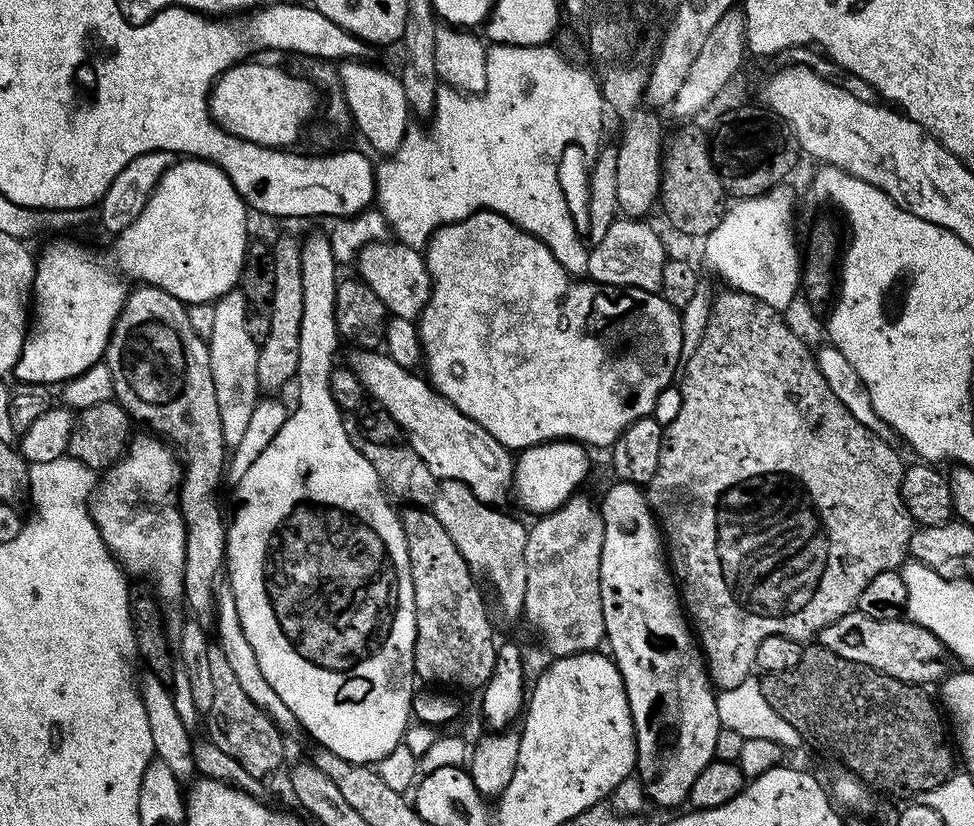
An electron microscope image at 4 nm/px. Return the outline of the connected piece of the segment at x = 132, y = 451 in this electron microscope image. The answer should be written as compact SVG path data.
M147 434L148 436L133 435L127 442L123 456L119 459L119 463L113 464L111 468L103 473L102 479L99 481L98 487L94 492L94 499L91 501L92 520L96 523L96 528L100 532L100 537L104 540L104 545L108 547L112 555L116 557L116 563L124 569L129 577L141 576L154 589L155 595L159 597L165 605L176 604L185 599L184 597L184 567L186 566L186 544L187 530L184 525L184 515L180 510L180 485L182 483L182 465L178 459L177 453L161 437L155 434Z

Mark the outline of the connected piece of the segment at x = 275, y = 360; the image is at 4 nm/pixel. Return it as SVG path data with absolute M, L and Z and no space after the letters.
M290 236L273 243L275 262L274 298L271 300L270 333L260 345L258 378L263 391L276 392L284 382L295 377L300 349L300 326L302 320L301 243Z

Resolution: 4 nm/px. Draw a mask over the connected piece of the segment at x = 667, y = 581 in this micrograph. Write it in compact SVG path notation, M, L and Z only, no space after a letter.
M623 482L613 483L613 488L604 496L602 500L602 511L604 513L604 537L602 538L602 566L600 567L600 593L602 594L602 618L604 619L604 634L606 637L606 648L611 659L616 661L616 668L620 672L620 677L626 690L626 698L630 706L630 714L634 722L636 731L636 766L641 784L647 799L660 808L676 808L681 803L687 801L690 790L694 786L694 778L706 770L706 766L711 764L716 751L714 742L718 742L718 734L722 727L718 706L716 705L717 693L714 685L708 678L708 670L704 662L701 649L694 639L693 629L686 619L685 609L678 595L678 584L674 579L669 561L666 559L665 549L662 547L662 532L658 527L658 521L653 513L652 505L649 504L645 489L639 484L625 484Z

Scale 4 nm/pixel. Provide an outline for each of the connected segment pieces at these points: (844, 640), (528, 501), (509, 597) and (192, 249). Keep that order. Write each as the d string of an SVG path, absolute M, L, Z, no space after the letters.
M853 610L823 628L818 634L818 643L841 658L850 658L850 662L862 662L862 666L882 670L890 674L890 678L921 686L939 685L954 668L954 657L945 644L938 642L930 630L907 618L883 620Z
M554 440L525 448L514 460L514 496L535 514L547 514L560 508L581 491L588 476L588 452L574 440Z
M441 480L435 486L436 497L430 503L430 510L438 522L442 522L446 534L450 534L450 542L458 546L458 554L462 554L472 575L496 591L496 604L501 614L508 620L521 619L526 598L526 524L480 500L468 484Z
M184 158L173 163L157 182L145 208L130 226L118 233L116 240L116 264L129 276L144 286L166 290L185 306L215 302L239 285L240 271L248 255L249 209L244 199L234 190L230 178L218 166L207 160Z

